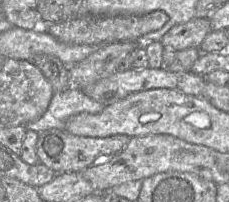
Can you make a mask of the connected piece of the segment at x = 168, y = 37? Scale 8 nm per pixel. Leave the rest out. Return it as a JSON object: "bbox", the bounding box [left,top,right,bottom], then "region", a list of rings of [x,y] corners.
{"bbox":[160,18,212,51],"region":[[[193,18],[176,24],[160,40],[164,48],[181,51],[188,48],[199,48],[205,37],[212,31],[208,18]]]}

